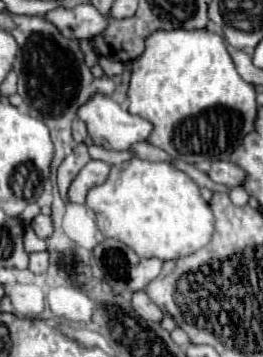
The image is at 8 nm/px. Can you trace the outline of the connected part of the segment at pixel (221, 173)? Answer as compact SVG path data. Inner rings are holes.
M215 161L211 165L211 171L207 173L215 183L223 183L227 187L235 187L241 185L245 179L243 169L239 169L235 163L231 161Z

